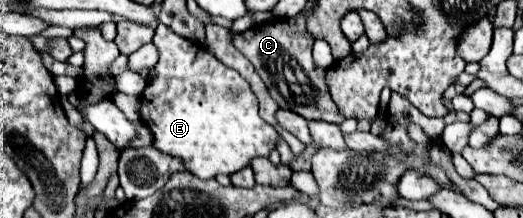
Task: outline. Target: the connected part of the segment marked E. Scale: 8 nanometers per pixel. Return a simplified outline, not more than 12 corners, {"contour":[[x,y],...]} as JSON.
{"contour":[[159,23],[153,147],[199,179],[267,157],[249,83]]}

